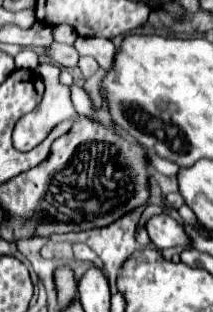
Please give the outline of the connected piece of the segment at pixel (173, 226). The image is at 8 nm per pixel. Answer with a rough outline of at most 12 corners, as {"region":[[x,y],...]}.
{"region":[[165,213],[147,223],[159,249],[189,249],[185,227]]}

